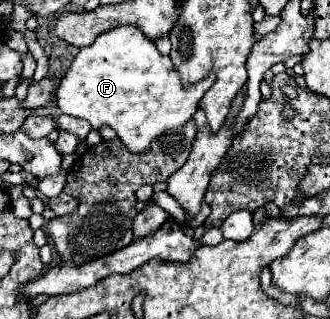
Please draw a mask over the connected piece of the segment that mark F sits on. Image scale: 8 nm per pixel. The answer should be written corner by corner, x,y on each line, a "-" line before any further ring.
115,27
99,35
93,45
83,47
77,53
65,77
61,79
59,87
55,89
55,101
61,113
85,119
91,123
93,129
101,129
103,125
109,125
117,133
117,137
123,141
123,145
131,149
131,153
145,153
147,149
151,149
151,143
161,133
187,123
195,115
199,99
213,85
213,81
215,77
209,75
207,79
201,79
199,83
185,89
181,85
181,79
171,59
161,55
153,41
149,41
137,27

